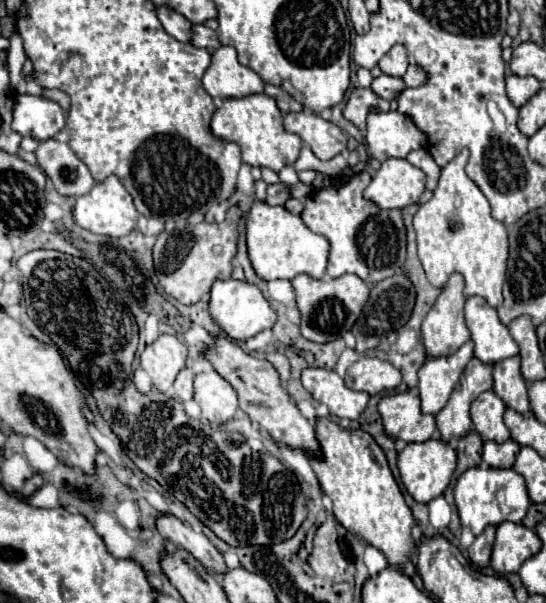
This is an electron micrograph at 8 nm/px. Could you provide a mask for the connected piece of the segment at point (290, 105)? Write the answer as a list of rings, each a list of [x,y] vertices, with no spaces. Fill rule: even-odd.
[[[264,84],[264,94],[268,94],[270,98],[276,100],[278,108],[282,114],[288,114],[288,112],[302,112],[302,104],[292,100],[292,96],[288,96],[288,92],[284,92],[282,88],[276,88],[274,84]]]

